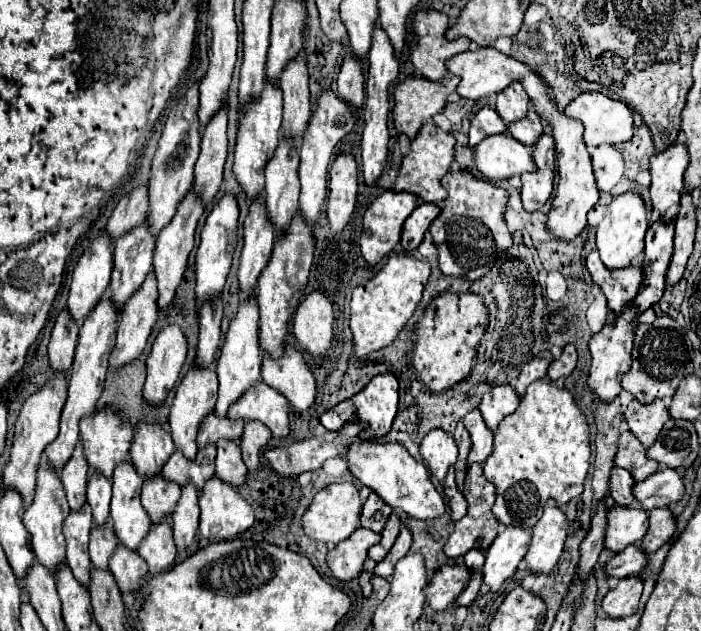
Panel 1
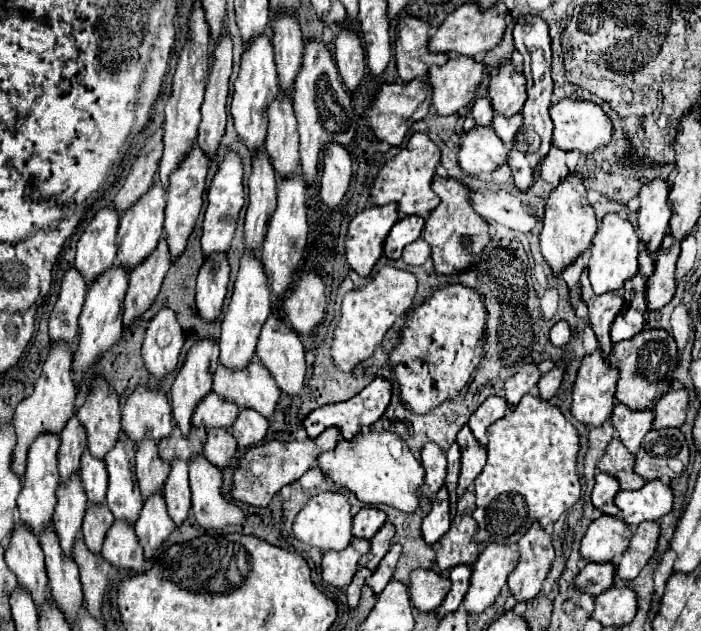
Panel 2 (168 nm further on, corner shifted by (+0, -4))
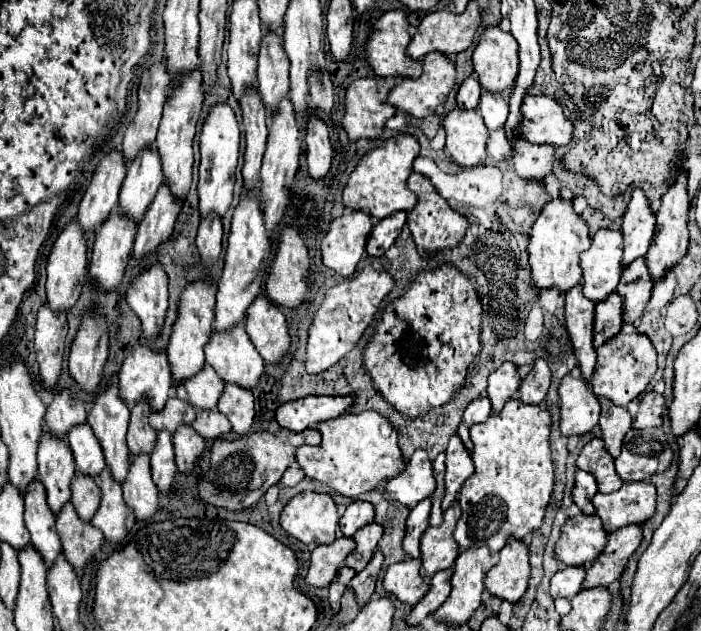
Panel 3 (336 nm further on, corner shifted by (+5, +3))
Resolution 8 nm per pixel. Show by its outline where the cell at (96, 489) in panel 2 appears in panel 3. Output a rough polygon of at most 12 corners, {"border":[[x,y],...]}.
{"border":[[87,423],[67,435],[77,471],[105,469],[101,445]]}

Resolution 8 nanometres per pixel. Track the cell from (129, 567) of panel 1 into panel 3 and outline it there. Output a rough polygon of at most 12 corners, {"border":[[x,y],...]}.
{"border":[[107,467],[99,475],[101,507],[91,525],[107,543],[123,545],[135,525],[121,485]]}

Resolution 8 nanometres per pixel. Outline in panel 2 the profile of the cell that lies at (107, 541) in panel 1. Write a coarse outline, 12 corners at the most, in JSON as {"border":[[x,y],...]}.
{"border":[[106,502],[88,506],[82,536],[100,552],[114,516]]}

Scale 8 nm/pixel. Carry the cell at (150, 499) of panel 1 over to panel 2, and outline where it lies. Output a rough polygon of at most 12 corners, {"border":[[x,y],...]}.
{"border":[[154,440],[136,446],[136,476],[144,498],[162,492],[170,464]]}

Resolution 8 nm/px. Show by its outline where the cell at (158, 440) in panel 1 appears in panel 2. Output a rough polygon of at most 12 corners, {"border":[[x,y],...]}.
{"border":[[138,386],[122,408],[130,440],[162,440],[172,408],[160,390]]}

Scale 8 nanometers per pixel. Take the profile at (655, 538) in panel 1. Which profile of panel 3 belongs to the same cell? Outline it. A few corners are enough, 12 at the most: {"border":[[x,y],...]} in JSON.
{"border":[[641,525],[609,535],[605,551],[587,569],[583,587],[619,581],[643,541]]}

